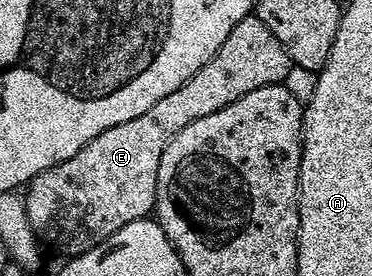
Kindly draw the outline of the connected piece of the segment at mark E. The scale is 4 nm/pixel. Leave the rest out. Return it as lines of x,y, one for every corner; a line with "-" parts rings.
250,16
241,20
231,30
231,36
223,40
219,52
175,92
167,92
163,100
155,100
143,116
99,132
71,160
63,160
29,181
23,197
27,220
31,220
38,239
64,256
76,256
103,244
119,228
150,217
157,204
159,164
167,144
187,124
195,124
195,120
227,108
256,89
284,83
290,65
290,51
261,18

